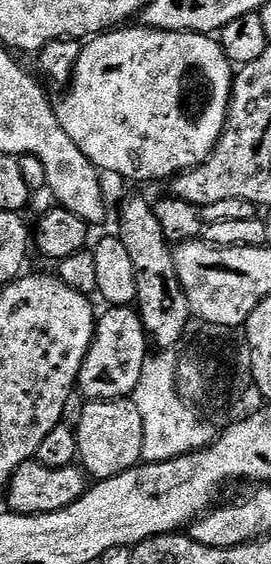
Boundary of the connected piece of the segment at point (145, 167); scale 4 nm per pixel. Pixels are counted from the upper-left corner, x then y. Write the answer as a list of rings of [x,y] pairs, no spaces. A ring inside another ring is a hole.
[[[115,27],[110,31],[92,36],[80,48],[75,74],[72,75],[65,89],[67,94],[64,95],[63,102],[57,105],[60,126],[80,151],[88,157],[96,170],[104,169],[107,173],[128,177],[131,181],[159,181],[162,177],[173,176],[174,173],[186,174],[196,165],[202,165],[211,156],[215,144],[219,141],[219,136],[223,133],[223,127],[227,123],[227,107],[231,104],[233,62],[225,55],[222,44],[214,36],[205,33],[174,33],[168,29],[148,29],[146,27],[123,28],[127,27]]]

